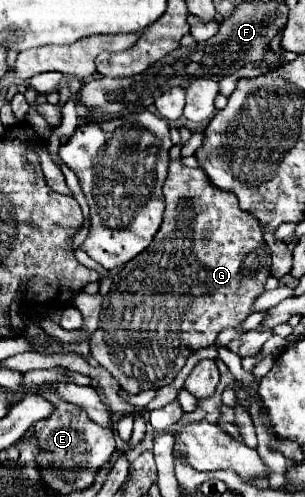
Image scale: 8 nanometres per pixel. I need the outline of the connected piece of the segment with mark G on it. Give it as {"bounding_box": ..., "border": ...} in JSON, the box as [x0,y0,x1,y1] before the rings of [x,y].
{"bounding_box":[90,157,270,395],"border":[[[182,157],[178,159],[170,159],[168,163],[168,179],[164,183],[164,199],[166,199],[166,211],[164,211],[164,221],[158,229],[158,233],[154,235],[152,243],[132,261],[128,261],[122,271],[114,277],[114,283],[108,291],[108,295],[104,297],[102,303],[102,315],[100,315],[100,325],[96,329],[96,333],[90,337],[90,353],[92,357],[106,367],[122,385],[122,389],[128,395],[138,395],[144,389],[158,389],[164,385],[170,385],[174,381],[174,377],[178,375],[178,371],[184,367],[186,359],[198,351],[200,347],[208,347],[216,341],[218,333],[228,329],[228,327],[240,327],[244,323],[244,319],[252,313],[252,305],[254,301],[264,293],[264,283],[270,277],[270,249],[264,243],[262,231],[260,231],[260,221],[248,213],[242,211],[238,205],[238,197],[230,191],[218,189],[216,185],[212,185],[212,181],[208,179],[208,175],[204,173],[204,169],[190,169],[182,163]]]}

